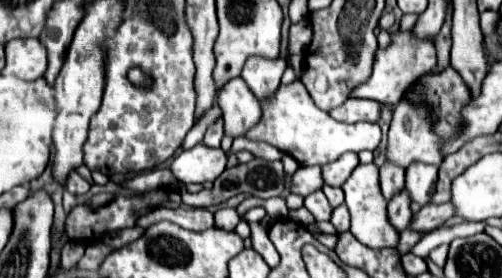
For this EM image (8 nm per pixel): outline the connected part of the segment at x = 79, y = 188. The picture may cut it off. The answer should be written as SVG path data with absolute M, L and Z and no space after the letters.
M71 172L71 176L67 176L67 188L65 188L67 192L71 192L75 196L83 196L89 192L89 188L91 188L91 184L85 178L81 178L77 172Z

